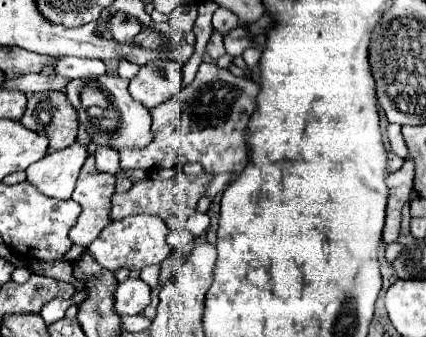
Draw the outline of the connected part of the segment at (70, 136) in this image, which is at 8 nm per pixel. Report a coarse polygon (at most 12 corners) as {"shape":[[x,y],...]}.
{"shape":[[29,93],[21,123],[49,139],[47,155],[77,141],[65,93]]}

